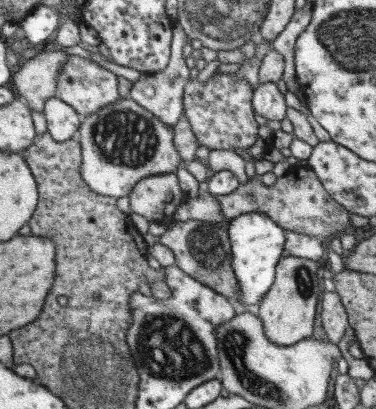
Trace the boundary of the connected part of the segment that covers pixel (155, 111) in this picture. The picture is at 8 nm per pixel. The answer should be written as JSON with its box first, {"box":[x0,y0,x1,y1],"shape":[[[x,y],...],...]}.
{"box":[127,21,189,126],"shape":[[[175,21],[171,30],[171,48],[169,50],[169,62],[162,71],[157,71],[152,74],[144,74],[133,82],[127,96],[134,99],[136,104],[144,108],[146,112],[150,112],[152,116],[156,116],[159,121],[162,121],[168,126],[174,126],[182,114],[183,94],[182,89],[188,81],[189,68],[185,65],[185,60],[182,57],[181,47],[184,46],[188,36],[180,28],[178,22]]]}

